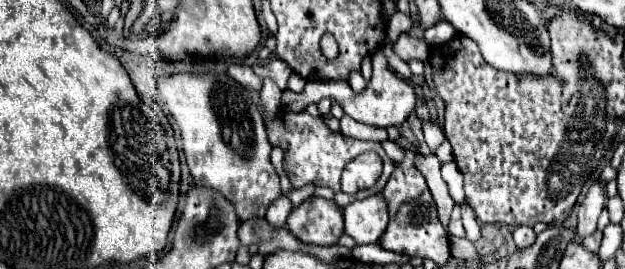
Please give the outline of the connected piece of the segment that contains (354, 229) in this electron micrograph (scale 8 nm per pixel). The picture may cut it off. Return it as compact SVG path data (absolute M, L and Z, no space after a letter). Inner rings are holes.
M375 193L361 201L349 203L343 209L343 215L345 215L345 233L351 235L357 245L377 243L389 223L383 193Z

